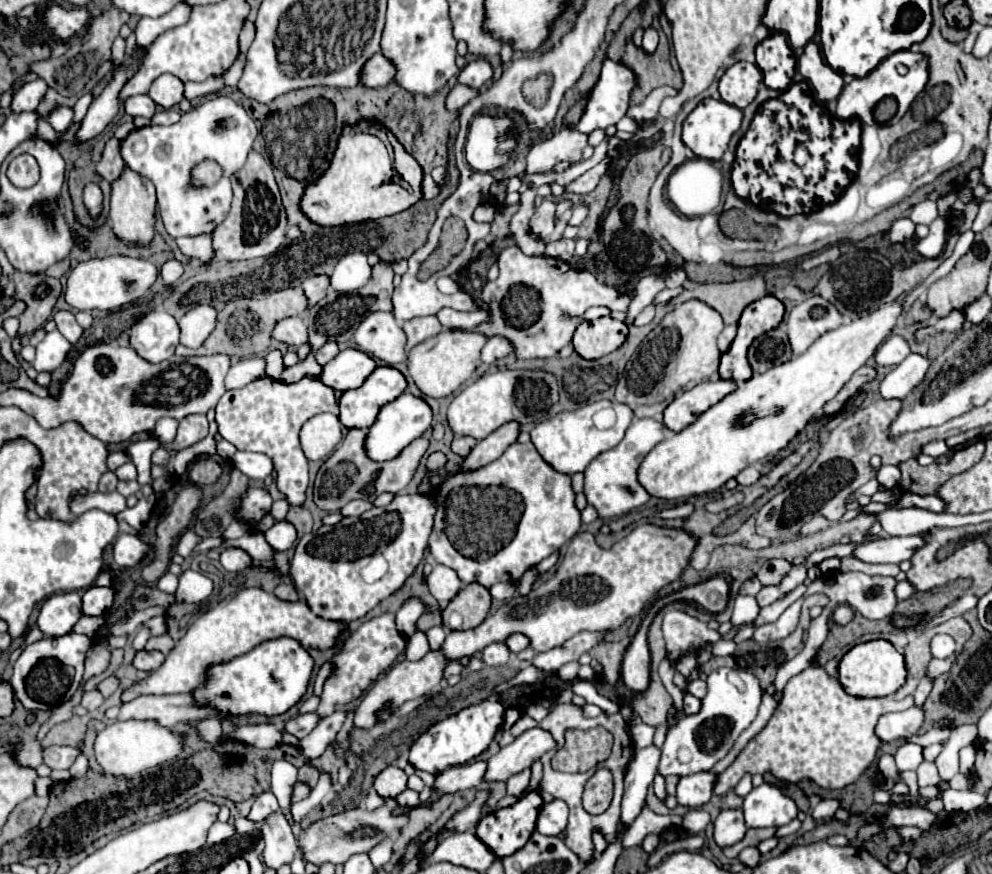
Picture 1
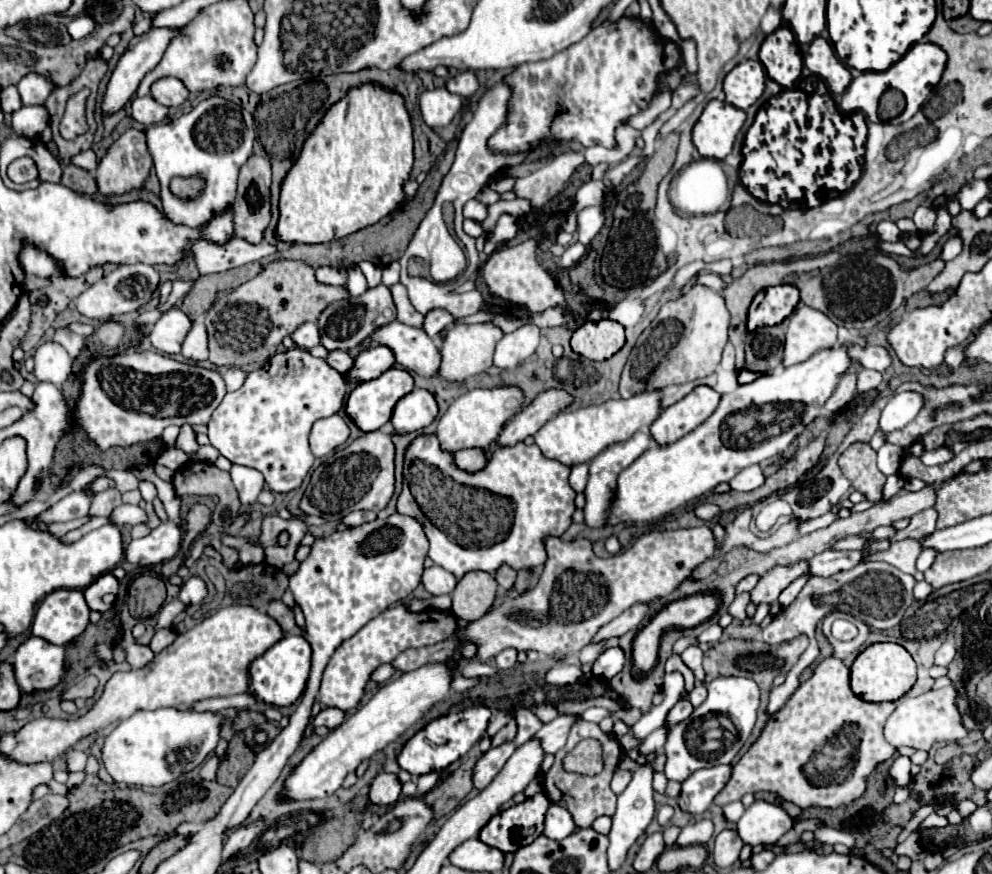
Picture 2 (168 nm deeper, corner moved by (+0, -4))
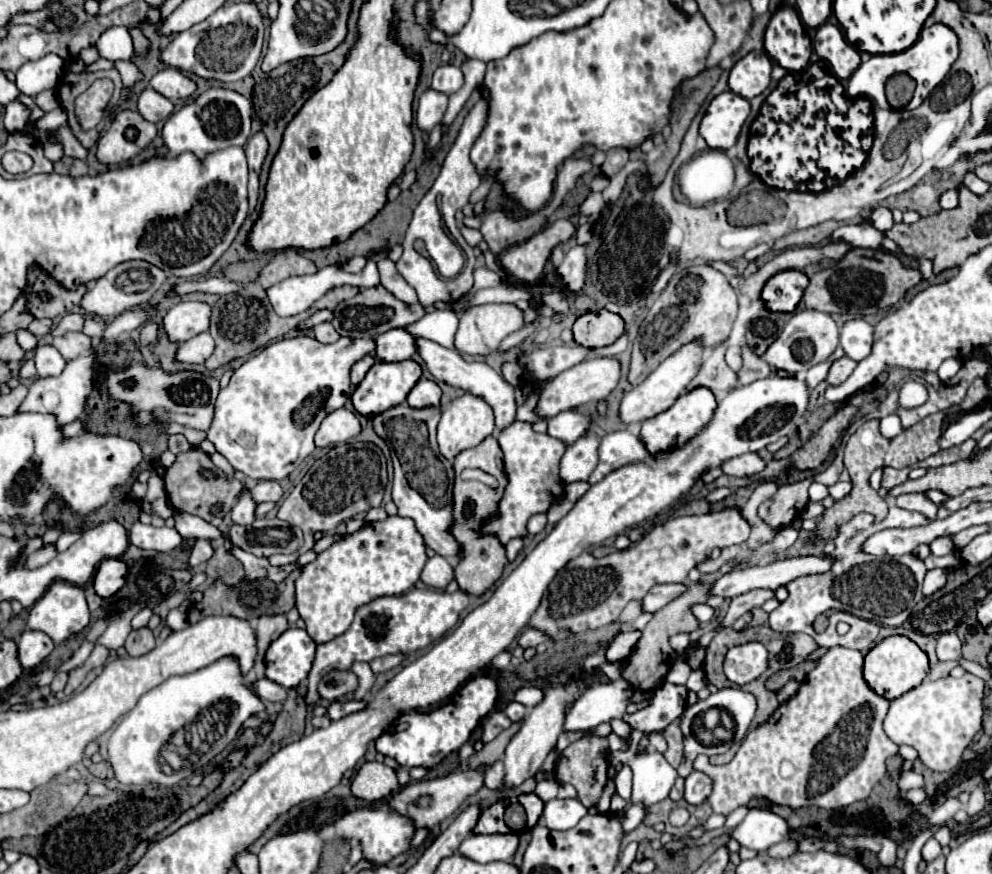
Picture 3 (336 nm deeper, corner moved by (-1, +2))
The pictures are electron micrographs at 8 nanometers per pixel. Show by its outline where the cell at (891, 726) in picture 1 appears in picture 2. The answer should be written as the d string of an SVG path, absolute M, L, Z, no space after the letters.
M946 686L940 690L930 690L916 698L900 698L896 710L890 714L884 726L884 736L892 746L912 746L918 750L930 750L934 742L954 742L968 734L968 730L960 724L960 716L956 710L956 690L954 686Z

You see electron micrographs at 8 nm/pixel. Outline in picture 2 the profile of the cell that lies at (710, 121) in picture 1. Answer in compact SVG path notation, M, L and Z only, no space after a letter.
M710 100L692 130L692 142L700 156L724 160L732 152L734 138L740 132L744 120L744 110L734 108L728 102Z

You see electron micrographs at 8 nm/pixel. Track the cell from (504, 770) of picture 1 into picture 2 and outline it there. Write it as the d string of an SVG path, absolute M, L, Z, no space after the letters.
M564 714L564 716L558 716L556 720L544 724L536 734L534 738L540 742L544 754L556 754L558 750L564 748L566 744L566 738L568 738L568 732L570 732L570 724L574 724L574 716L572 714Z

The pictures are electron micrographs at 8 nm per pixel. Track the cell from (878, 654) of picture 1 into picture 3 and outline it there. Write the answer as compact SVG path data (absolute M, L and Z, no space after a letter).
M889 636L883 642L879 642L865 656L863 674L865 674L865 682L871 686L871 690L875 690L879 696L885 696L887 700L893 700L923 682L923 678L929 674L929 658L907 636Z

